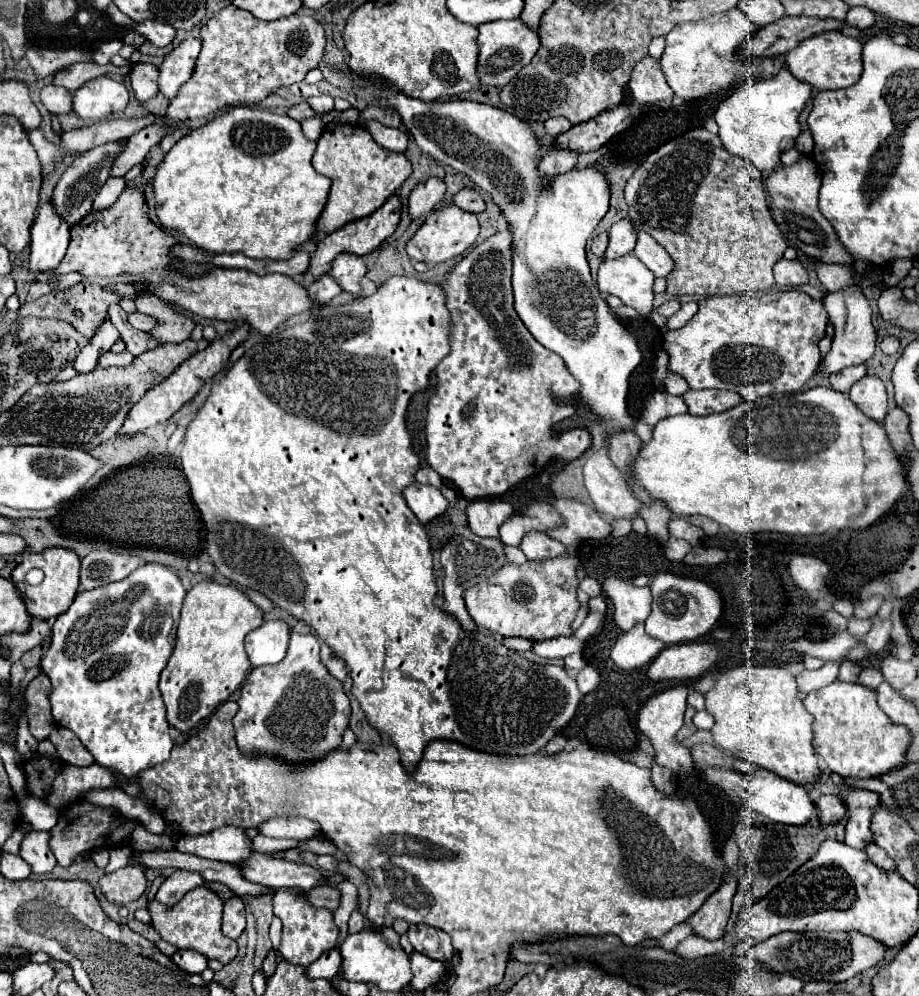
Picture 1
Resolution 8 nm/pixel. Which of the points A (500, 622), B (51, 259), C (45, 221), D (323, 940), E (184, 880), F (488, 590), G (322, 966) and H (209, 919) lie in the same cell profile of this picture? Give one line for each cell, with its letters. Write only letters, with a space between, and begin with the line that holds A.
A F
B C
D
E
G
H

